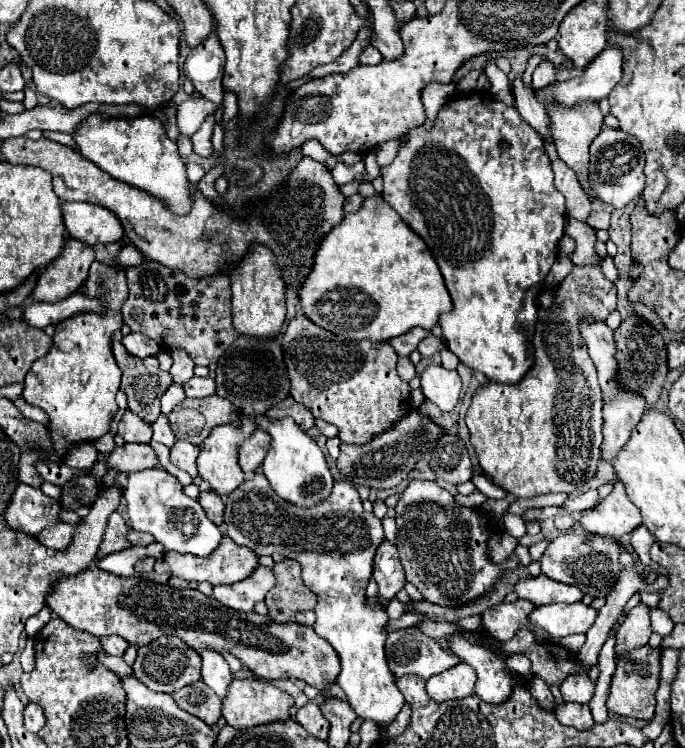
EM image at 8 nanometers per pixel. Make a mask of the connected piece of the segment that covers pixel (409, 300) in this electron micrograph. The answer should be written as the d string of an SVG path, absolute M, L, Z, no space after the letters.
M366 198L362 208L346 214L344 220L322 240L314 256L312 272L302 286L302 312L318 326L348 340L386 342L412 328L432 330L440 314L452 312L448 288L426 242L380 198Z

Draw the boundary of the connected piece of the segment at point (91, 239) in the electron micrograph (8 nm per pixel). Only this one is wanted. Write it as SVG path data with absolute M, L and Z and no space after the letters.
M64 202L62 214L68 234L88 246L110 244L124 238L120 220L102 206L88 202Z

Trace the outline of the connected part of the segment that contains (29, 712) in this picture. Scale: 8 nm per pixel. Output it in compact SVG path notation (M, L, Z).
M28 704L24 708L24 728L28 732L38 732L38 730L42 730L44 724L46 724L46 718L44 718L42 708L36 704Z

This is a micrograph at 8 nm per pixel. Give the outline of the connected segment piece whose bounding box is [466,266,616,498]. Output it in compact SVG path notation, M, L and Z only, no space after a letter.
M574 266L572 272L566 276L566 280L560 284L560 290L556 294L556 310L548 310L546 318L538 320L536 324L536 334L534 334L534 368L524 376L522 382L514 384L514 386L504 386L504 384L494 384L488 382L486 386L482 386L474 398L472 404L468 408L466 414L466 426L470 430L470 442L476 450L478 456L478 464L484 470L484 474L496 484L500 486L504 492L512 494L514 498L536 498L542 494L550 494L550 492L564 492L564 494L578 494L596 474L596 466L600 462L600 444L602 444L602 398L600 398L600 386L598 386L598 378L596 378L596 366L588 356L588 350L584 346L584 340L580 338L578 332L578 318L580 314L590 314L598 320L606 320L606 316L616 308L616 288L614 282L606 280L604 274L600 272L600 268L596 266Z

